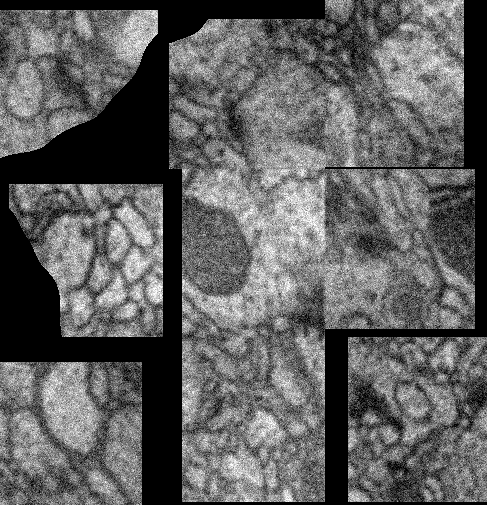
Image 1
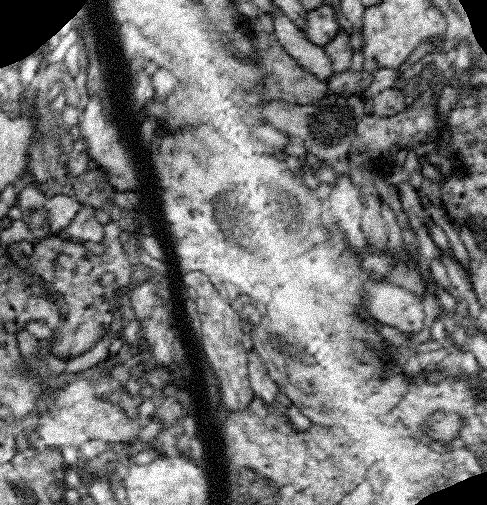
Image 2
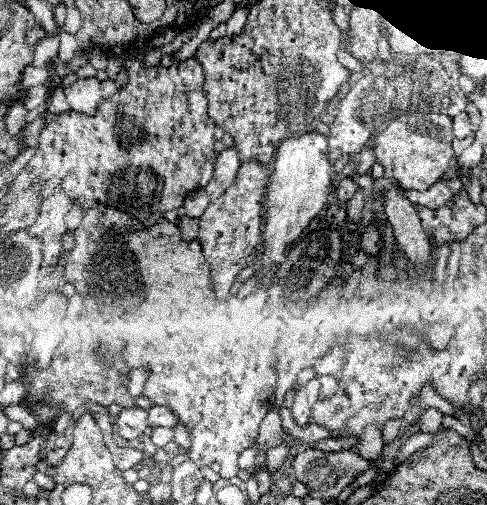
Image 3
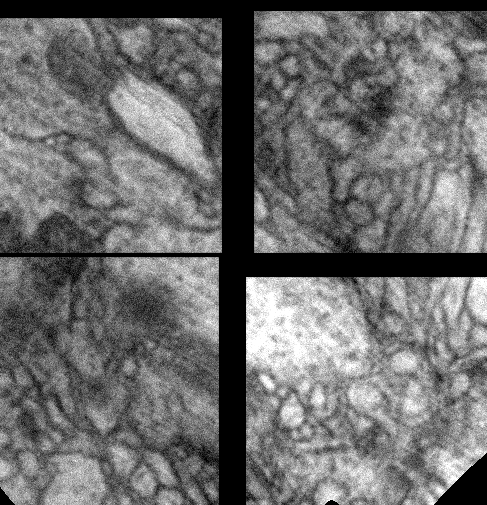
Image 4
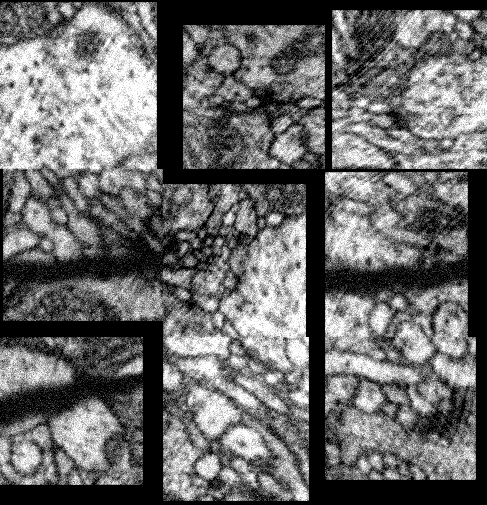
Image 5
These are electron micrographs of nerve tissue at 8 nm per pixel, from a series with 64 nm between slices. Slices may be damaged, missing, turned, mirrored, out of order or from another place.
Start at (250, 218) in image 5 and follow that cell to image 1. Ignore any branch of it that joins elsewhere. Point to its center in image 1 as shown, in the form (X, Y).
(445, 357)

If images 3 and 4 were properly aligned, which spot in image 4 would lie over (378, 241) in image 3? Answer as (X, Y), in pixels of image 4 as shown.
(297, 61)

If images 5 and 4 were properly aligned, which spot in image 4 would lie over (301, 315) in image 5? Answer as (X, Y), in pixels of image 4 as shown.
(297, 311)

